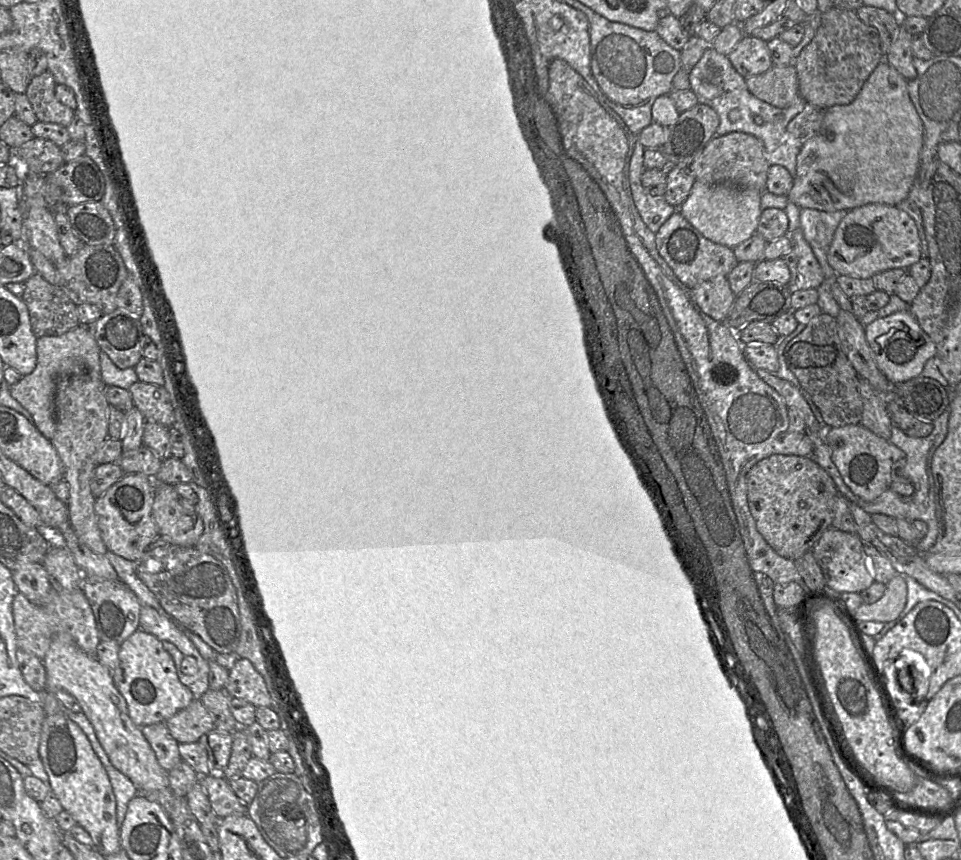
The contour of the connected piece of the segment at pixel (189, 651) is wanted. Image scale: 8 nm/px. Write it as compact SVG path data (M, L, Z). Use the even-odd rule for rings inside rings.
M141 606L139 629L154 635L162 642L174 644L184 656L202 658L183 630L168 616L149 606Z

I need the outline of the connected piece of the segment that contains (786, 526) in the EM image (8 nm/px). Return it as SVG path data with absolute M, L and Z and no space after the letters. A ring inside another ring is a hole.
M771 455L758 461L747 473L748 505L759 533L780 556L791 560L811 552L821 535L831 527L839 495L833 479L811 456Z

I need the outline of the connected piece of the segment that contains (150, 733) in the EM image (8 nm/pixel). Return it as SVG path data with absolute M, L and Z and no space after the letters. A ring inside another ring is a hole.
M166 722L150 724L141 728L143 735L155 752L160 766L167 772L171 771L181 760L178 745L173 738Z

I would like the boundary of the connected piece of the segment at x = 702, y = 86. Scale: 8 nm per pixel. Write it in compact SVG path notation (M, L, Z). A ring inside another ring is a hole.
M708 45L707 48L704 50L700 60L695 64L695 66L692 68L692 70L689 73L689 82L690 82L690 89L695 93L698 103L700 104L705 104L710 106L711 108L713 108L718 116L719 116L719 126L716 130L716 135L717 136L721 136L721 135L725 135L728 134L730 132L743 132L743 133L747 133L747 134L751 134L755 137L757 137L758 139L760 139L763 142L764 148L765 148L765 157L767 159L767 161L770 163L770 165L781 165L784 166L789 173L794 176L795 172L796 172L796 162L797 162L797 155L799 154L803 144L805 142L801 142L797 137L795 137L794 135L792 135L791 133L789 133L786 130L786 127L788 125L788 123L796 116L798 115L800 112L802 112L802 110L805 108L805 106L812 106L813 108L817 108L809 103L806 103L805 100L798 96L797 99L793 102L793 104L787 108L779 108L776 106L773 106L771 104L768 104L760 99L758 99L757 97L755 97L753 94L750 93L750 91L747 88L747 85L745 83L745 78L743 76L741 76L733 67L733 65L731 64L731 62L729 61L728 57L726 55L720 54L718 53L711 45ZM732 110L739 110L741 112L741 117L737 120L737 121L731 121L729 118L729 114Z

